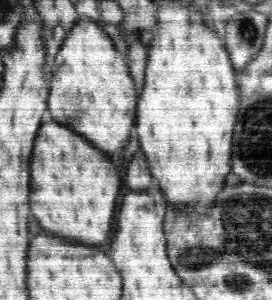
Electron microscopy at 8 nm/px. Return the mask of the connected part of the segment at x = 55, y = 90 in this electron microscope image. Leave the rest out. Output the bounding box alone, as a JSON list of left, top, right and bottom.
[48,17,139,152]

